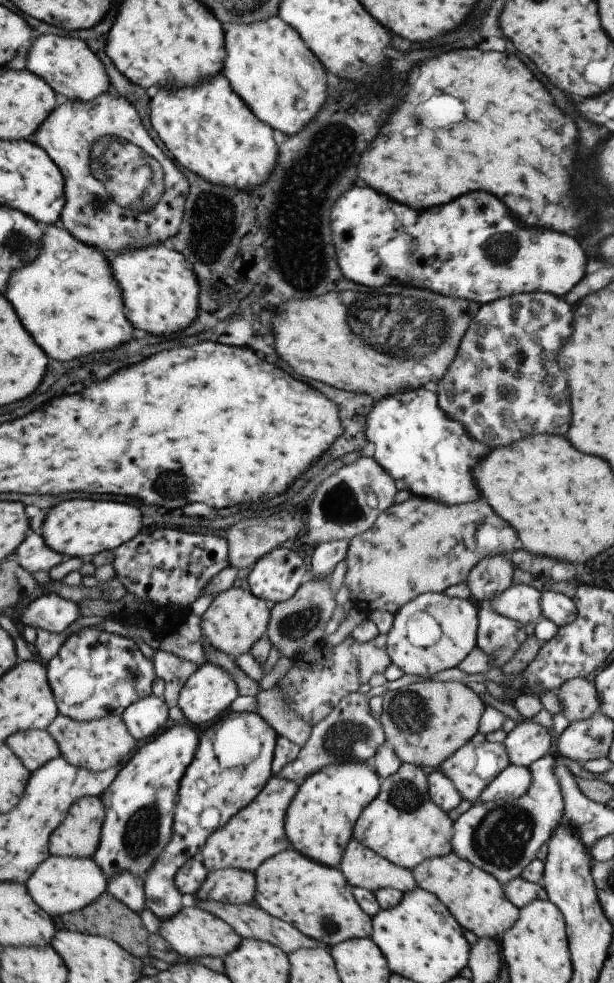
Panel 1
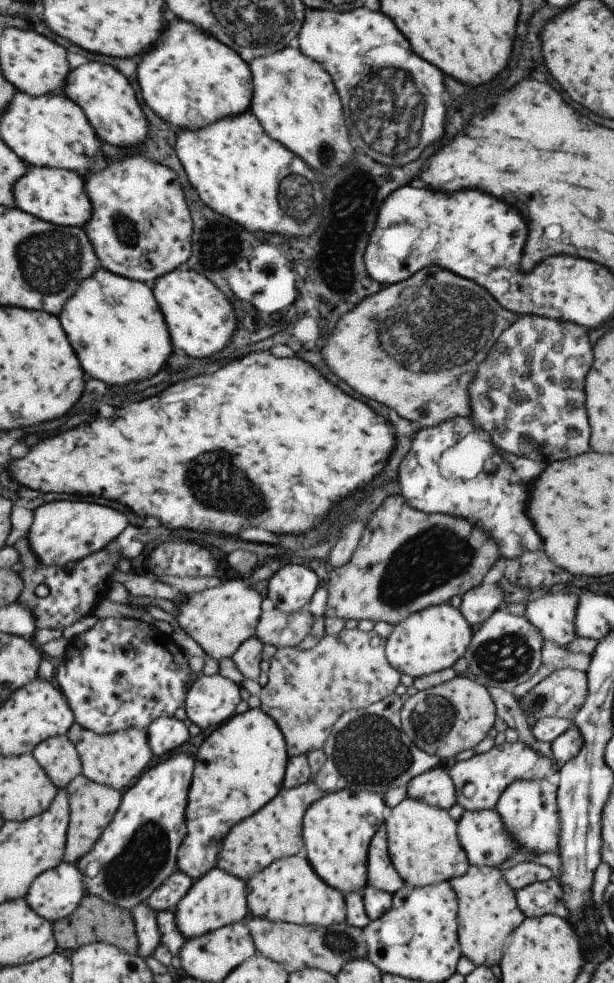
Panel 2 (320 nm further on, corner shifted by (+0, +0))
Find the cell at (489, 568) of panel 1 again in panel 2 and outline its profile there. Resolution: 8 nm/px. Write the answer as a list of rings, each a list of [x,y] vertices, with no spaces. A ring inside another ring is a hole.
[[[495,583],[479,585],[463,597],[460,609],[474,628],[491,618],[502,601],[502,593]]]

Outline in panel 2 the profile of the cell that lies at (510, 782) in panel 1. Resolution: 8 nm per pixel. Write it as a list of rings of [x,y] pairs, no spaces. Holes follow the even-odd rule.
[[[545,779],[540,781],[513,781],[497,799],[496,811],[501,816],[505,830],[516,842],[517,849],[523,848],[535,855],[557,853],[560,844],[560,815],[556,805],[555,785]]]

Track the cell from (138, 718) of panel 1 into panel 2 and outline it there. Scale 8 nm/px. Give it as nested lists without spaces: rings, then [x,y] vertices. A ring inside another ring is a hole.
[[[175,717],[158,718],[147,730],[149,744],[157,756],[172,753],[191,738],[187,724]]]

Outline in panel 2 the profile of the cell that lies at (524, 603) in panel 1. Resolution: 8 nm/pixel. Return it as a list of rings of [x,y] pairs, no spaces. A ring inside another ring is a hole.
[[[547,594],[527,602],[524,617],[536,625],[543,640],[565,647],[577,637],[574,618],[578,600],[575,594]]]

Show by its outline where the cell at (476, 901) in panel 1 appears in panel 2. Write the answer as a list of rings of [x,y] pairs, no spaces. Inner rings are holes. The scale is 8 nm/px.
[[[472,865],[465,876],[449,881],[460,897],[460,945],[475,967],[499,964],[510,934],[526,917],[516,903],[516,893],[497,867]]]

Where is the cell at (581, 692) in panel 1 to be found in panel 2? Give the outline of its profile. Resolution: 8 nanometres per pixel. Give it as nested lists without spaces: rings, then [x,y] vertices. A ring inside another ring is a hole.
[[[570,667],[555,669],[535,684],[520,698],[520,709],[529,718],[539,720],[545,717],[569,719],[572,724],[575,713],[581,708],[586,697],[586,673]]]

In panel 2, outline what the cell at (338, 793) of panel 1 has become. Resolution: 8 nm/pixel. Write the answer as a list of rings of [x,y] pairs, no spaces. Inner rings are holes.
[[[349,789],[336,793],[327,794],[319,802],[312,804],[304,816],[304,832],[306,842],[305,856],[308,857],[312,867],[324,877],[325,882],[339,889],[343,894],[359,893],[367,886],[369,871],[368,858],[372,846],[373,837],[384,826],[389,810],[387,800],[378,793],[358,792]]]

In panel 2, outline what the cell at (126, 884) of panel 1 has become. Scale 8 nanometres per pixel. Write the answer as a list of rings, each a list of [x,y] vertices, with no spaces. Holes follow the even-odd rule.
[[[145,904],[133,909],[136,929],[140,940],[139,955],[143,958],[154,957],[154,952],[162,943],[158,912]]]

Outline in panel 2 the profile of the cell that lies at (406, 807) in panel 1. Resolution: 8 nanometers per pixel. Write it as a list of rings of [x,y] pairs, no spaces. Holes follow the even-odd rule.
[[[408,796],[399,806],[388,810],[384,828],[388,832],[393,864],[410,887],[426,887],[465,876],[472,866],[468,853],[465,852],[460,841],[459,822],[453,820],[445,809],[432,806],[425,801],[416,801]]]

